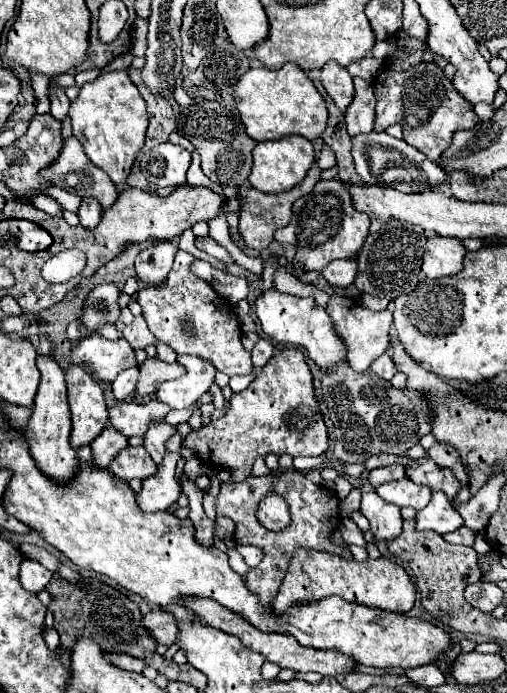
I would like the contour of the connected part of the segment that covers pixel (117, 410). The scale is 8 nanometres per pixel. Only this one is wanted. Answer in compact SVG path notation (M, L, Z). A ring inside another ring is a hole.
M154 400L134 404L134 402L116 402L116 406L110 410L110 422L116 430L120 430L124 436L144 436L148 426L166 420L166 414L172 408L166 408L166 404Z

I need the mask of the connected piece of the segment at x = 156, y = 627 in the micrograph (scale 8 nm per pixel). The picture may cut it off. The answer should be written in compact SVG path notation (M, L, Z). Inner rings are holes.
M156 608L154 612L146 614L142 622L144 622L146 628L152 632L152 636L156 638L158 644L172 646L172 644L176 642L176 638L178 638L178 624L176 624L174 614Z

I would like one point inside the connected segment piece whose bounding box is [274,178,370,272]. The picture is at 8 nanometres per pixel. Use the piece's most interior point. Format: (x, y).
(325, 226)

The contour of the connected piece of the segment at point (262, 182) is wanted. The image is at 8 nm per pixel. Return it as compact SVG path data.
M286 136L282 140L272 142L258 142L254 148L254 166L248 176L248 182L252 188L264 192L264 194L282 194L300 184L306 176L306 172L314 164L314 146L310 140L302 136Z

